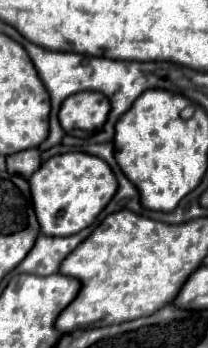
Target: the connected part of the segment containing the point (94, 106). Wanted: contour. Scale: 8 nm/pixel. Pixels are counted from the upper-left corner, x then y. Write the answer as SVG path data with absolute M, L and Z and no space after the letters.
M79 92L69 98L59 108L59 124L67 134L99 130L109 114L109 100L97 92Z

